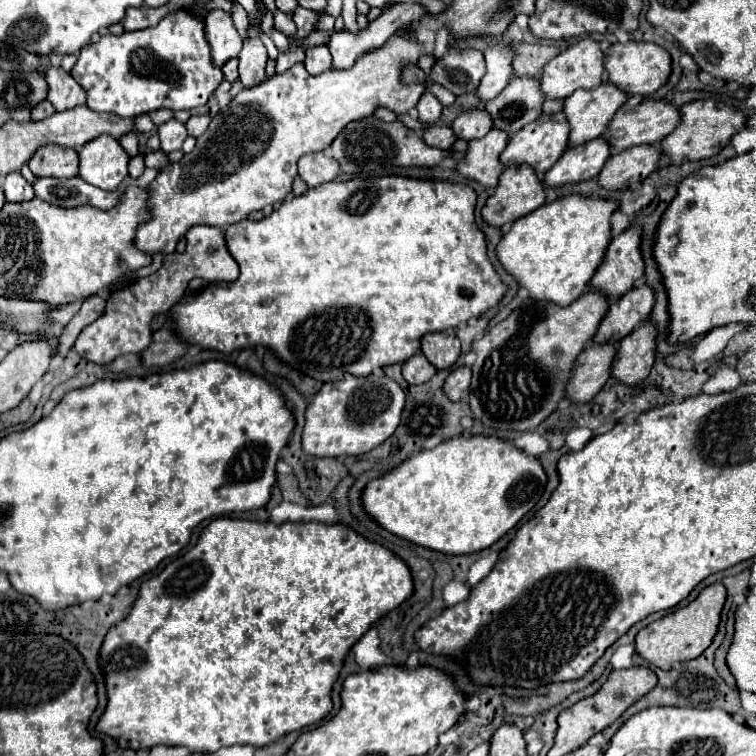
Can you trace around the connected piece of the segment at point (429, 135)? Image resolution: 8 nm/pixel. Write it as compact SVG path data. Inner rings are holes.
M432 125L426 129L424 133L424 141L430 147L438 147L438 149L450 149L456 143L456 133L450 127L442 127L442 125Z

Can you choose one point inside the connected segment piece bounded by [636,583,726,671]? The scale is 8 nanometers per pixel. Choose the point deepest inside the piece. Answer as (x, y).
(686, 633)

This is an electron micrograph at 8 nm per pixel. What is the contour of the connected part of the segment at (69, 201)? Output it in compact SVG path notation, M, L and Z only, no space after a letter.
M148 167L140 179L126 179L116 191L102 191L90 183L86 183L80 177L70 179L56 179L56 177L36 177L34 181L34 193L38 199L46 203L54 203L60 207L78 207L78 205L92 205L98 209L110 209L116 205L120 195L128 185L146 187L158 177L160 169Z

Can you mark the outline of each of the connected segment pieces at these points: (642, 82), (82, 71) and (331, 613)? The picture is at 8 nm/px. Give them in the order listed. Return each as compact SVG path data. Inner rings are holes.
M628 41L628 43L614 43L604 53L604 65L608 71L608 81L626 91L628 95L652 95L656 89L660 89L670 73L672 73L672 59L670 53L656 43L648 41Z
M186 9L166 15L156 27L124 33L120 37L114 37L114 35L98 37L96 41L88 43L82 49L78 63L72 69L72 75L86 89L90 109L114 113L118 117L130 117L130 119L140 117L144 113L152 113L156 109L190 111L190 109L202 107L208 103L216 87L224 81L222 69L216 67L210 57L210 43L206 41L204 19L196 17Z
M226 517L214 519L214 521L202 531L202 535L200 535L196 547L192 547L186 555L182 555L182 557L170 561L170 563L164 567L164 571L162 571L160 575L156 575L156 577L152 577L152 579L148 579L148 581L142 583L142 587L140 587L140 597L138 597L138 601L134 603L130 615L128 615L122 623L118 623L116 627L112 627L112 629L108 631L106 641L104 641L104 647L102 647L102 661L100 661L100 665L102 665L104 673L106 673L108 705L106 705L106 711L102 713L102 717L100 717L98 725L96 725L96 729L102 731L102 733L106 733L106 735L110 735L110 737L114 737L122 749L140 749L140 747L156 747L156 745L182 745L182 747L188 747L190 751L208 751L208 753L214 753L214 751L218 751L220 747L228 747L228 745L236 745L236 743L248 743L248 745L254 745L254 747L264 747L264 745L276 741L278 737L284 737L284 735L288 735L288 733L292 733L292 731L298 731L298 729L302 729L302 727L308 727L308 725L312 725L312 723L318 723L320 719L324 719L324 717L332 711L332 687L334 687L334 683L338 681L338 673L340 673L340 669L342 669L342 665L344 665L346 655L350 653L350 649L360 641L360 637L362 637L378 619L382 619L388 611L400 607L406 599L412 597L412 593L414 593L414 581L412 581L412 575L410 575L410 569L408 569L406 561L400 559L398 555L394 555L388 547L364 539L364 537L362 537L360 533L356 533L352 527L346 527L346 525L342 525L342 523L326 525L326 523L318 523L318 521L306 521L306 523L272 523L272 521L250 521L250 519L226 519ZM172 581L174 581L174 585L184 587L184 591L180 589L180 593L178 593L178 591L172 591L172 593L170 593L170 591L168 591L168 585L170 585Z

